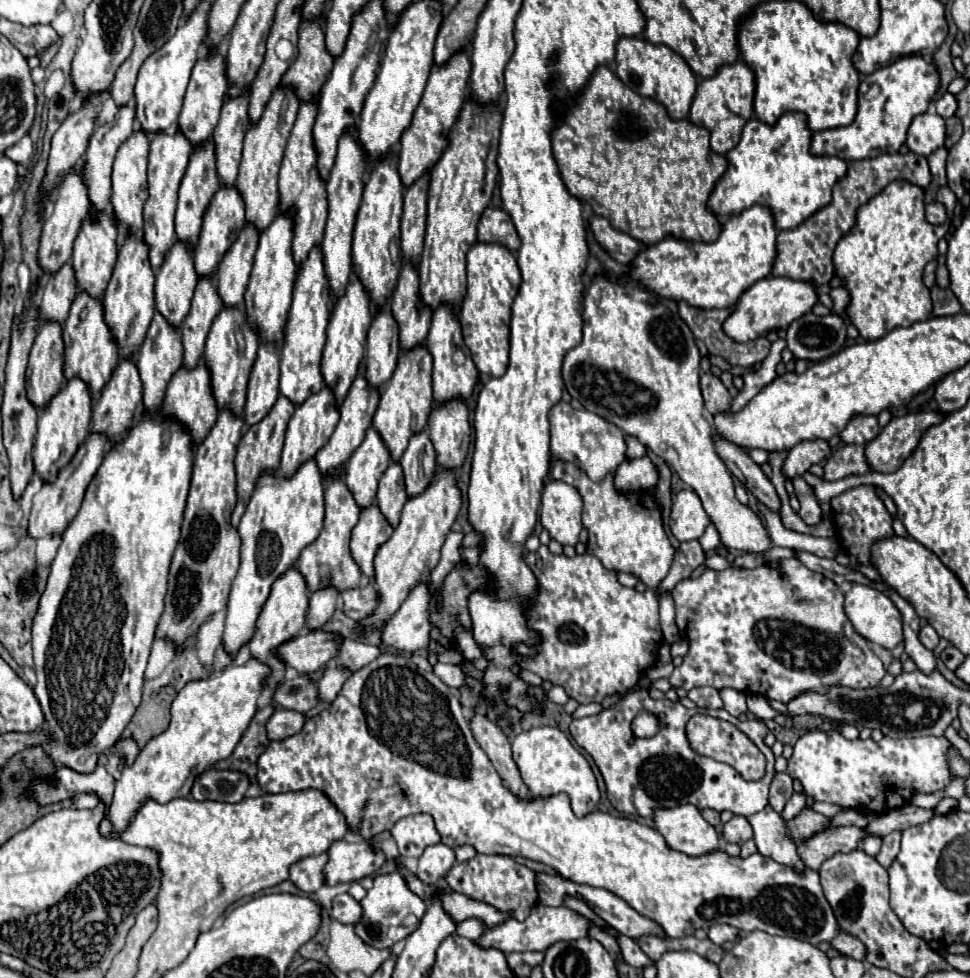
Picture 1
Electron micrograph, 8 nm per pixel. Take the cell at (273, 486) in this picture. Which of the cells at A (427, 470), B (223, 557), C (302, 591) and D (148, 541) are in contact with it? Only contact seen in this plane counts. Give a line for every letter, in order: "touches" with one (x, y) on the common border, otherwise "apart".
A: apart
B: touches (238, 565)
C: touches (267, 598)
D: apart

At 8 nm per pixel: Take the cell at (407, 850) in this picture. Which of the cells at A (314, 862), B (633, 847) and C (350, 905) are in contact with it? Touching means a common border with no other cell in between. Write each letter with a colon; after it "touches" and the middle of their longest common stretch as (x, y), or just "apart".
A: apart
B: touches (421, 813)
C: apart

